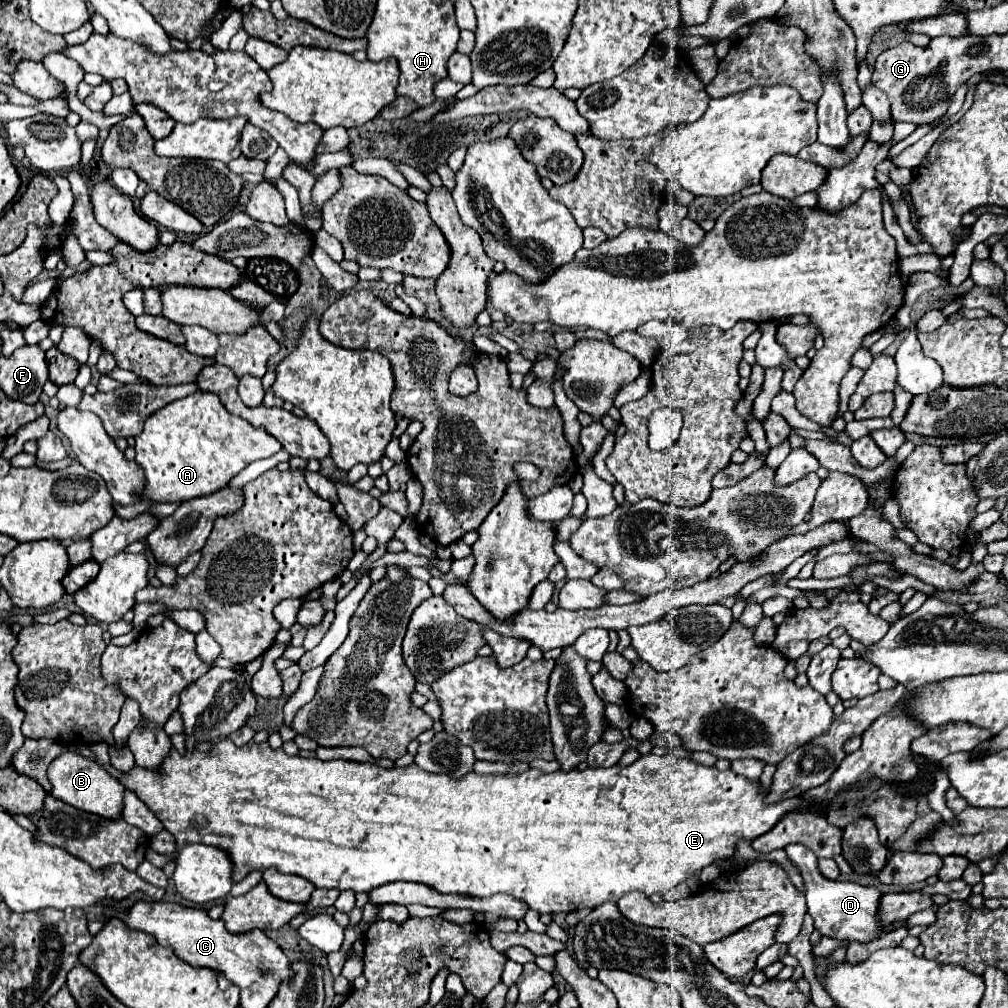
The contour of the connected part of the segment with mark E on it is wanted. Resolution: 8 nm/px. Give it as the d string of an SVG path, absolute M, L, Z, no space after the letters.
M223 739L217 741L211 753L199 753L197 749L187 751L185 755L179 755L175 749L171 749L169 757L163 761L161 771L147 771L141 767L133 767L131 773L121 777L119 781L137 793L137 797L155 813L155 817L165 825L165 829L175 837L177 849L171 855L169 861L177 859L177 853L191 843L205 843L215 845L225 851L229 851L231 861L235 863L233 879L241 881L249 871L253 869L269 869L277 867L281 873L293 873L309 879L315 887L325 889L353 889L359 891L371 891L375 887L381 887L385 883L393 881L415 881L425 883L441 893L461 893L461 895L473 895L473 897L489 897L495 893L507 893L521 901L525 901L531 909L537 913L571 913L577 909L595 909L597 905L603 905L607 901L615 903L625 893L641 891L645 895L653 893L665 893L671 891L677 883L685 881L691 873L701 871L703 867L711 865L715 859L729 859L735 851L735 843L741 839L757 839L759 835L767 833L785 813L803 809L805 801L801 799L787 799L775 805L765 805L759 783L749 781L733 771L717 771L715 767L705 767L701 763L695 763L693 759L677 759L673 755L641 755L633 765L629 767L589 767L585 771L569 771L569 773L543 773L539 769L529 769L521 775L477 775L469 773L463 779L453 779L449 775L435 775L429 771L419 769L415 763L409 767L391 767L381 769L373 763L355 763L355 761L321 761L321 759L307 759L307 757L289 757L283 749L271 749L267 743L253 743L249 741L243 747L237 747L233 741Z

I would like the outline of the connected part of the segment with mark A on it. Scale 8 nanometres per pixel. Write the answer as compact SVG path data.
M195 391L189 397L165 405L145 419L143 433L135 437L135 461L147 477L143 495L159 503L211 495L223 489L251 461L271 457L281 449L279 441L269 437L265 429L231 417L221 405L221 399L209 391Z

